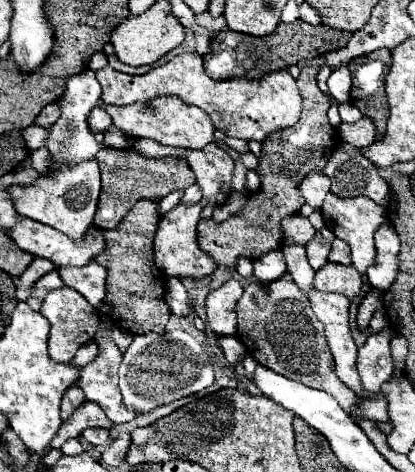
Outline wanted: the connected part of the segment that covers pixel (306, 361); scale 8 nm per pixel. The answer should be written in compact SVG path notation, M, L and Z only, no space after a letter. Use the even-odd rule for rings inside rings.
M283 275L281 281L269 283L267 289L259 283L251 283L245 287L245 293L235 305L235 311L237 335L251 353L255 353L259 347L259 365L269 367L307 387L327 391L349 415L355 415L355 393L345 383L341 383L341 379L331 369L331 351L327 347L321 321L313 315L309 299L305 299L305 293L293 283L293 279L289 279L289 275Z

